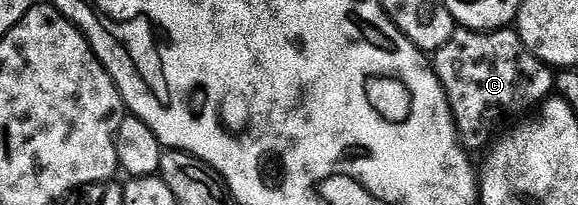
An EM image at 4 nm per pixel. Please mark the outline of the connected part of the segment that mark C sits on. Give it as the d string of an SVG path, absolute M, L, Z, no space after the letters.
M513 29L454 30L453 36L432 56L431 66L453 111L461 145L469 153L484 152L504 123L512 124L528 116L532 107L540 108L555 91L554 68L534 57Z

